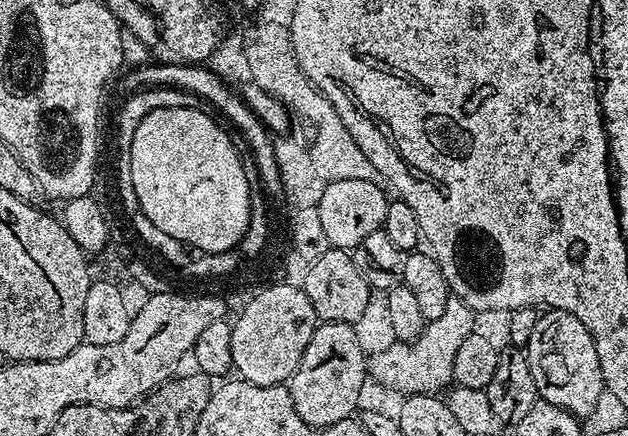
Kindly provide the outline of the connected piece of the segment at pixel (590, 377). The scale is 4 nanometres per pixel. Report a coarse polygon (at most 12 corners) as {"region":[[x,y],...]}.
{"region":[[544,309],[525,349],[542,401],[586,420],[605,398],[591,330]]}

